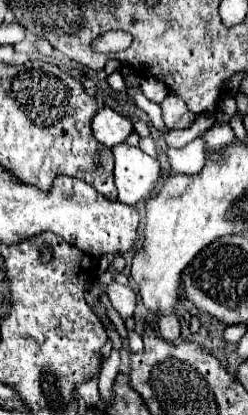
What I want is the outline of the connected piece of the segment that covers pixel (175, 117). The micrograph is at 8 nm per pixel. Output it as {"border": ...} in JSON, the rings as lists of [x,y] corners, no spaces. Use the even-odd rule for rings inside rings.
{"border":[[[172,94],[166,96],[160,108],[162,108],[166,128],[190,128],[196,120],[196,114],[192,114],[186,108],[184,100],[180,100],[178,96],[172,96]]]}

